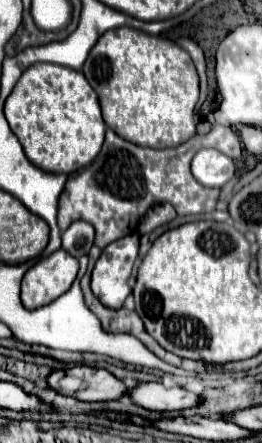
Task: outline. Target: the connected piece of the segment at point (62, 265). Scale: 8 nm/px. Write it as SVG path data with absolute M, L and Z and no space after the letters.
M56 250L36 262L22 278L22 304L30 310L64 294L78 274L78 262L66 250Z

